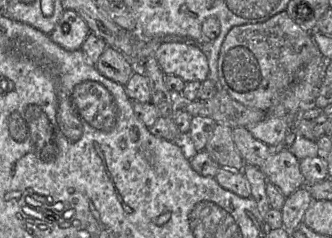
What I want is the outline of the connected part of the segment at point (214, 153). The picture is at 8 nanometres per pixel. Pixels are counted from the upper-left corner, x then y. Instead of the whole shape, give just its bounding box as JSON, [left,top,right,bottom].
[204,123,246,171]

